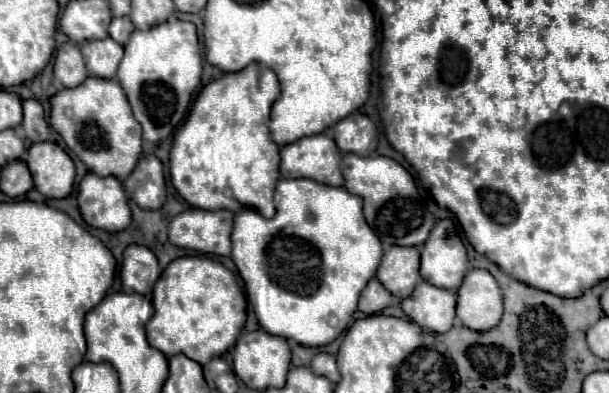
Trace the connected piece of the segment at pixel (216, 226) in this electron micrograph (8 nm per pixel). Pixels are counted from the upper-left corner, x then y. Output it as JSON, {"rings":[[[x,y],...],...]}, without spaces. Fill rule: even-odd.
{"rings":[[[185,210],[169,222],[169,240],[179,248],[229,256],[233,218],[229,210]]]}

